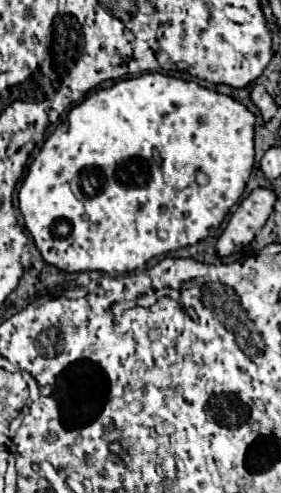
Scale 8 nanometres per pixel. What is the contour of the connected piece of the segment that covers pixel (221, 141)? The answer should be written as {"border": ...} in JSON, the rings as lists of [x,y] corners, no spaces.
{"border":[[[147,72],[137,78],[127,78],[111,88],[103,88],[93,92],[83,100],[83,104],[75,106],[67,116],[67,128],[55,128],[55,132],[45,140],[43,148],[31,162],[23,186],[19,190],[19,210],[23,214],[25,228],[33,236],[39,252],[43,254],[45,262],[57,266],[59,270],[67,272],[111,272],[111,274],[125,274],[139,268],[161,254],[171,254],[183,246],[197,244],[199,240],[207,238],[213,230],[217,230],[231,210],[231,206],[241,198],[245,184],[253,172],[255,148],[253,148],[253,128],[255,128],[255,114],[241,102],[233,100],[231,96],[219,94],[211,88],[203,88],[193,80],[183,80],[159,72]]]}

